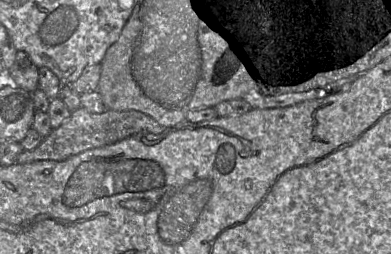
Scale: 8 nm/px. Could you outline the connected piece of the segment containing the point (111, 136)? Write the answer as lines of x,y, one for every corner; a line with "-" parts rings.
80,106
72,111
69,118
58,128
44,137
35,149
23,150
17,157
17,163
25,164
40,160
62,161
86,150
107,146
135,134
160,134
165,129
153,118
140,111
106,109
103,113
92,113

